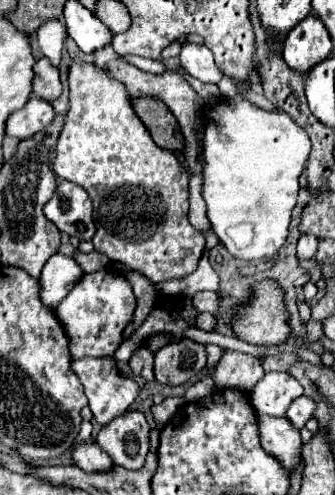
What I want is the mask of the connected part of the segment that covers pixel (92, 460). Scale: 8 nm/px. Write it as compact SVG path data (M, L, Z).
M82 421L81 432L77 434L77 444L73 444L73 464L83 468L85 472L107 472L111 470L115 464L111 460L109 454L105 454L105 450L101 450L93 440L91 433L93 425L90 421Z

